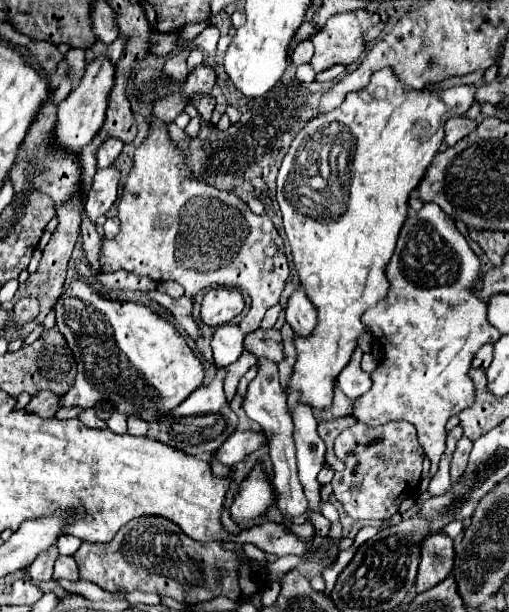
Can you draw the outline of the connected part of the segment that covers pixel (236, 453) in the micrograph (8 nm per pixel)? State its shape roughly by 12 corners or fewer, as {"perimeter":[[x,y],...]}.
{"perimeter":[[235,432],[209,462],[235,466],[265,442],[257,432]]}

